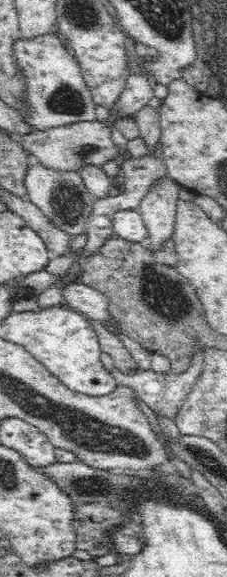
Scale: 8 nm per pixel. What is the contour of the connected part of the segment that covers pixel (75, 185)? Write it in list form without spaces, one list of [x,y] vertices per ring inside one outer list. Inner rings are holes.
[[[32,161],[24,178],[24,187],[25,197],[31,200],[58,230],[65,232],[69,237],[81,235],[86,231],[87,217],[91,213],[93,199],[85,188],[80,173],[50,170]]]

